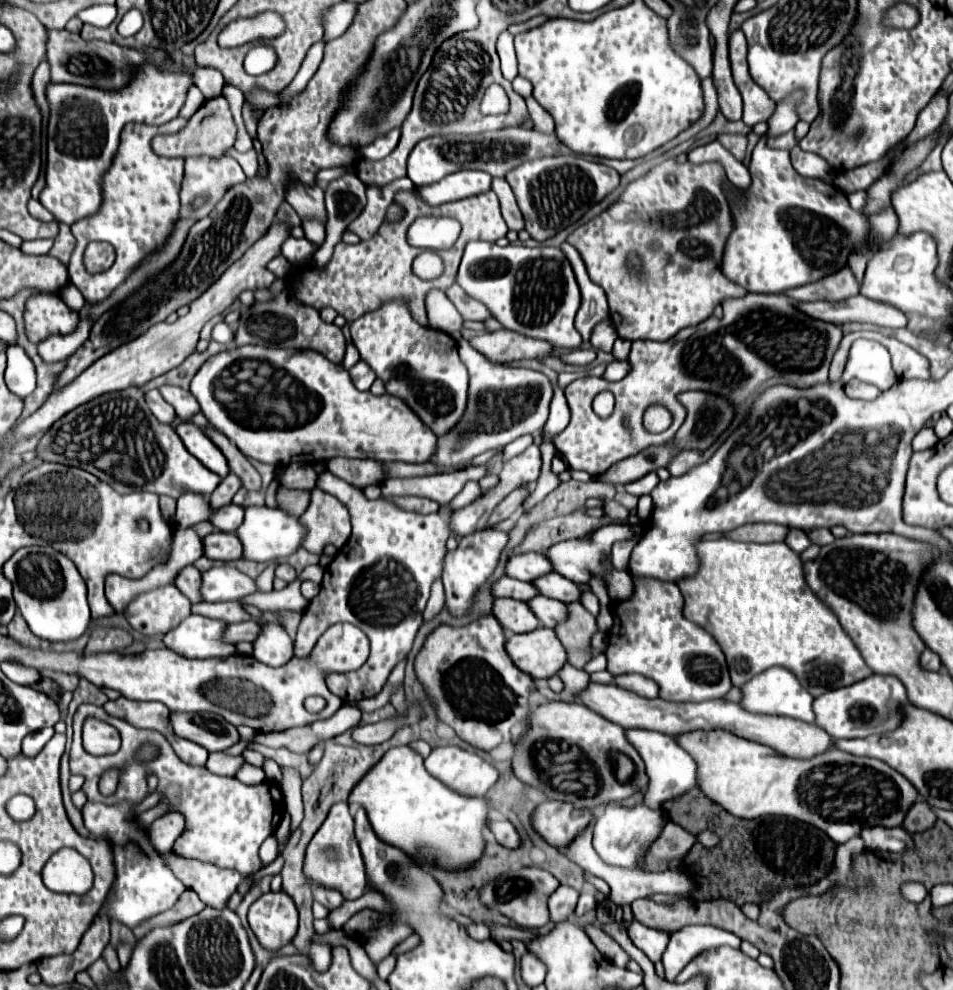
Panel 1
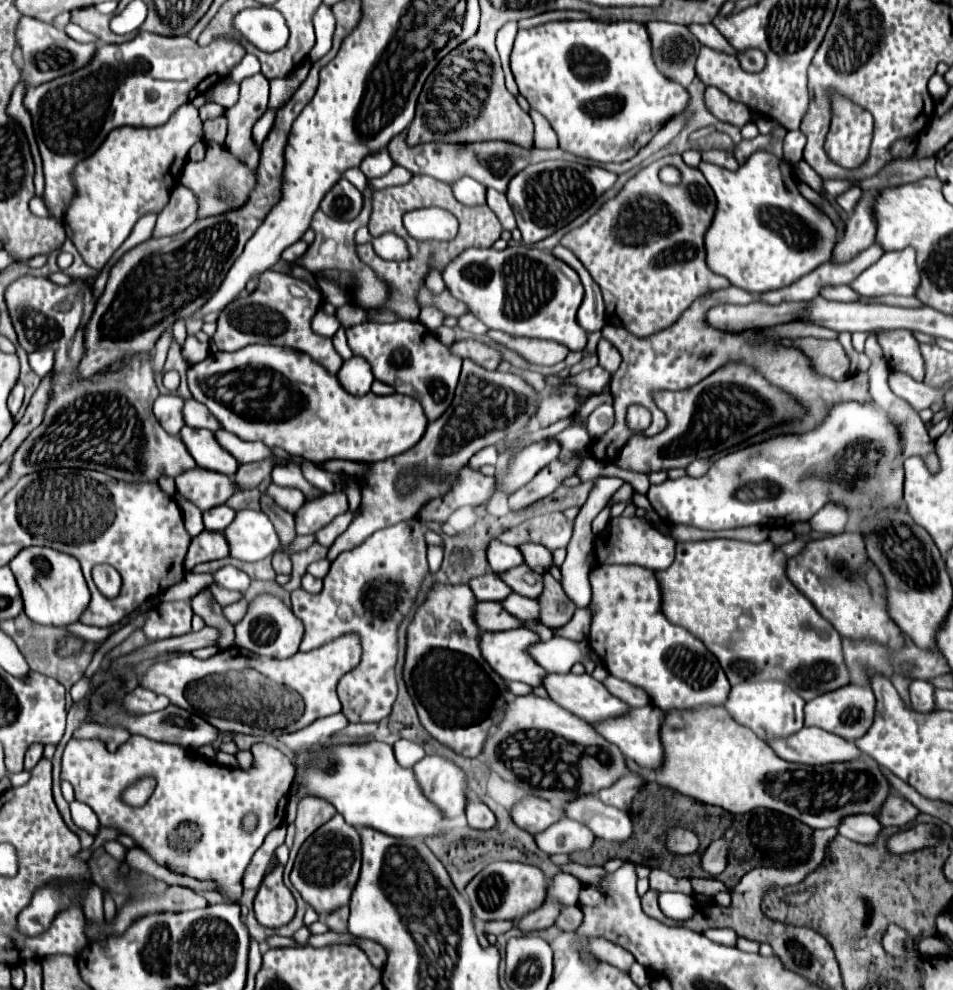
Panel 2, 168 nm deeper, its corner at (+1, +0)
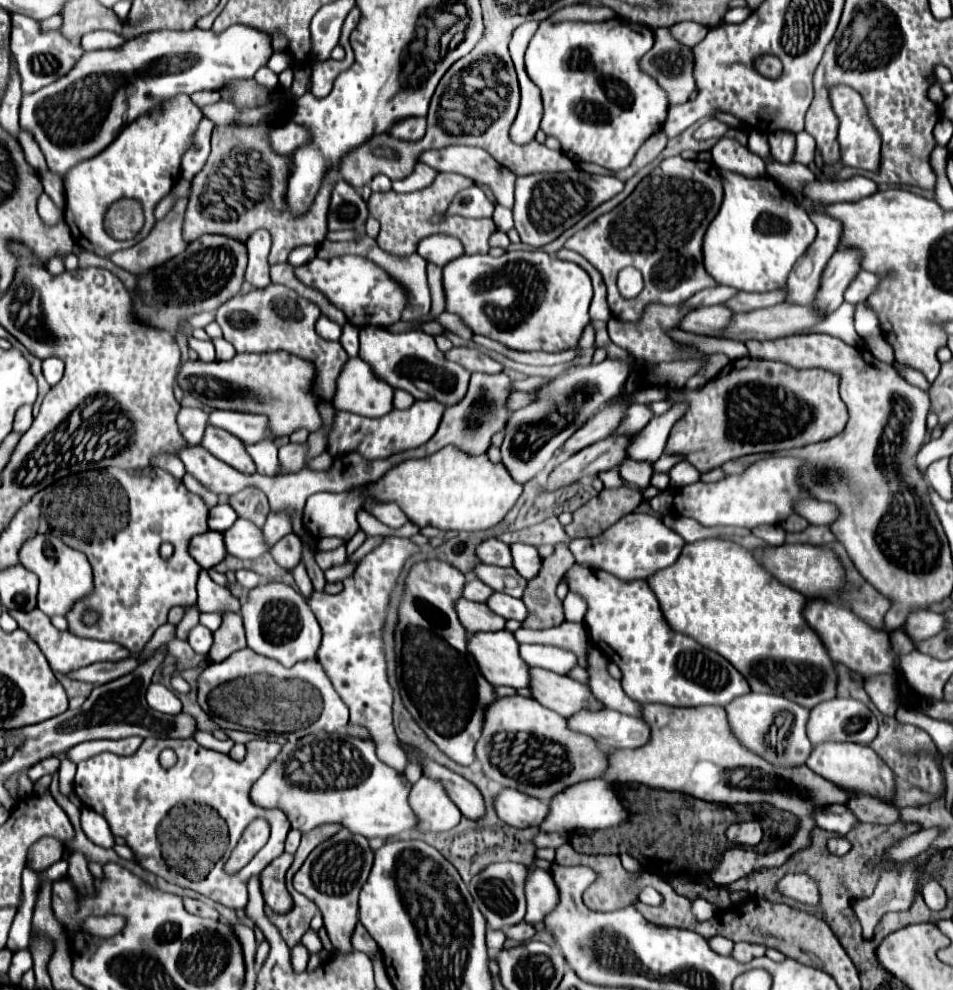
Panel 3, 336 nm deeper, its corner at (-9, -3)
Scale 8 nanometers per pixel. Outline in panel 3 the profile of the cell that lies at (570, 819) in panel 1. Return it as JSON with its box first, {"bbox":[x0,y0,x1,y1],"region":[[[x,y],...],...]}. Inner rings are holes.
{"bbox":[494,789,548,829],"region":[[[502,789],[494,799],[494,809],[504,823],[518,829],[540,825],[548,813],[548,805],[516,789]]]}

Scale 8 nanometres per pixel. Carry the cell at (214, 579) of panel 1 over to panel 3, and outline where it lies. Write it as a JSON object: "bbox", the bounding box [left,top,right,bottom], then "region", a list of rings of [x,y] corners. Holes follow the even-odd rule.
{"bbox":[236,569,260,589],"region":[[[240,569],[236,571],[236,579],[246,587],[246,589],[252,589],[256,585],[260,585],[260,575],[256,571],[250,571],[250,569]]]}

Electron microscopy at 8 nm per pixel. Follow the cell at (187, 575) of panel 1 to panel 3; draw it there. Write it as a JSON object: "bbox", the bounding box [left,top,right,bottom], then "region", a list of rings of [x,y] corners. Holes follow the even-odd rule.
{"bbox":[208,613,246,661],"region":[[[232,613],[232,615],[226,615],[222,627],[214,631],[214,645],[208,657],[210,661],[224,661],[234,651],[244,647],[246,647],[246,635],[244,635],[242,617],[238,613]]]}

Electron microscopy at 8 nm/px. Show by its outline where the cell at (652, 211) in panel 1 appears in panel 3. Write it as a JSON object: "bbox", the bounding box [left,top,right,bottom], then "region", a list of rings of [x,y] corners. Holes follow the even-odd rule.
{"bbox":[564,157,724,321],"region":[[[668,157],[658,167],[654,167],[654,171],[646,175],[618,207],[614,207],[606,215],[600,215],[594,223],[584,227],[582,231],[574,233],[564,247],[586,257],[602,273],[604,283],[608,287],[608,307],[612,315],[622,321],[638,321],[648,303],[678,305],[684,299],[688,299],[692,293],[702,291],[704,287],[716,285],[702,265],[702,239],[704,239],[706,227],[710,225],[712,217],[716,217],[720,209],[722,195],[724,195],[722,175],[712,161]],[[628,265],[636,267],[644,277],[644,289],[634,299],[624,299],[616,287],[618,271]]]}

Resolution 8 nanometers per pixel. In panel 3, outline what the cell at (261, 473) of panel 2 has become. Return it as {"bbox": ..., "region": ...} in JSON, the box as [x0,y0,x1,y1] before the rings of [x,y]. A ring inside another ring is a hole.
{"bbox":[280,443,308,473],"region":[[[286,443],[280,447],[282,473],[296,473],[304,467],[308,457],[308,443]]]}

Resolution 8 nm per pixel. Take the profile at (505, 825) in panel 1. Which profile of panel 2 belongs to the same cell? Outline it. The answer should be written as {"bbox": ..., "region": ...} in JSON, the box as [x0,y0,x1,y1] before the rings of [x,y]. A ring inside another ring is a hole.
{"bbox":[466,800,496,830],"region":[[[468,800],[466,818],[468,818],[468,826],[476,830],[492,830],[496,826],[496,816],[492,814],[492,810],[486,804],[478,804],[472,800]]]}

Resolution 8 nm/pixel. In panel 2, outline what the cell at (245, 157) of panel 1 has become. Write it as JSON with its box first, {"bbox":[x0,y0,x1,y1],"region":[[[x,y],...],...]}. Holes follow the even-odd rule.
{"bbox":[252,110,277,147],"region":[[[267,110],[253,127],[252,135],[257,147],[261,147],[263,141],[272,129],[277,110]]]}

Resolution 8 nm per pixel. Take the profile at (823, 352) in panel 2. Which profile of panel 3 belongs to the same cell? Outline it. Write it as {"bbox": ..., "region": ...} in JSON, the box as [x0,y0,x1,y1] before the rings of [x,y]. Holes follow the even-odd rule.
{"bbox":[666,359,848,471],"region":[[[736,359],[698,391],[672,389],[672,401],[688,401],[690,409],[672,427],[666,451],[682,453],[700,471],[752,453],[774,453],[826,441],[838,435],[848,411],[838,395],[838,375],[826,369],[794,369],[782,361]]]}

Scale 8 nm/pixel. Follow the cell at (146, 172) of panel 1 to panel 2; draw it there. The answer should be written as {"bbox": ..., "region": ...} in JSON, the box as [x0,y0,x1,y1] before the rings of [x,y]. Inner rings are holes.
{"bbox":[64,104,202,270],"region":[[[184,104],[162,126],[122,126],[112,130],[102,148],[74,168],[78,192],[64,216],[64,224],[70,232],[68,238],[90,268],[102,270],[142,216],[162,212],[170,200],[170,188],[180,180],[190,148],[202,140],[202,134],[198,110],[192,104]]]}

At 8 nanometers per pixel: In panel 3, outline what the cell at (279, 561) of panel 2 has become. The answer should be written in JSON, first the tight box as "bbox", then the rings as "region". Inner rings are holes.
{"bbox":[270,533,302,569],"region":[[[288,533],[284,535],[272,549],[270,549],[274,561],[278,565],[282,565],[284,569],[294,569],[300,559],[302,559],[302,541],[294,535],[294,533]]]}

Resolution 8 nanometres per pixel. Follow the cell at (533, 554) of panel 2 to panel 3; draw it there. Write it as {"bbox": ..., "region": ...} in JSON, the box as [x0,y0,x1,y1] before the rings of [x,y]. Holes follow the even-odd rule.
{"bbox":[510,543,542,579],"region":[[[512,543],[510,551],[512,551],[512,567],[524,579],[536,577],[536,571],[540,569],[540,563],[542,563],[538,551],[532,545],[524,545],[524,543]]]}

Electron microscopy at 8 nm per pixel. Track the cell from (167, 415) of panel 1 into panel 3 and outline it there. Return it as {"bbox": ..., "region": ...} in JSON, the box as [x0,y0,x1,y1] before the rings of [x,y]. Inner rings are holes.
{"bbox":[178,407,208,445],"region":[[[182,407],[178,413],[178,427],[188,445],[200,445],[204,429],[208,425],[208,413],[196,407]]]}

